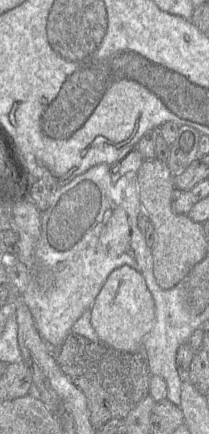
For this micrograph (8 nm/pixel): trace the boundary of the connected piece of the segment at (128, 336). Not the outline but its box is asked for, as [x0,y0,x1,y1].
[90,265,155,352]

